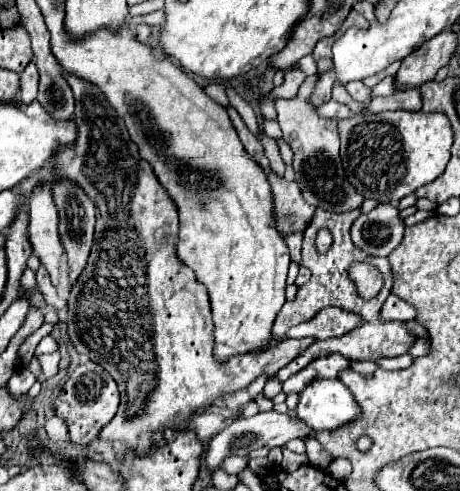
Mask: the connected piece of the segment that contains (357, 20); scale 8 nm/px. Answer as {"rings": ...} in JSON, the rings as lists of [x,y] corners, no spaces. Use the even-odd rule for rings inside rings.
{"rings":[[[352,11],[352,13],[348,15],[348,19],[344,21],[342,29],[340,29],[336,35],[340,37],[340,33],[344,33],[348,27],[360,27],[360,29],[364,29],[364,27],[368,27],[368,21],[366,21],[366,19],[362,19],[362,15],[358,15],[356,11]]]}

